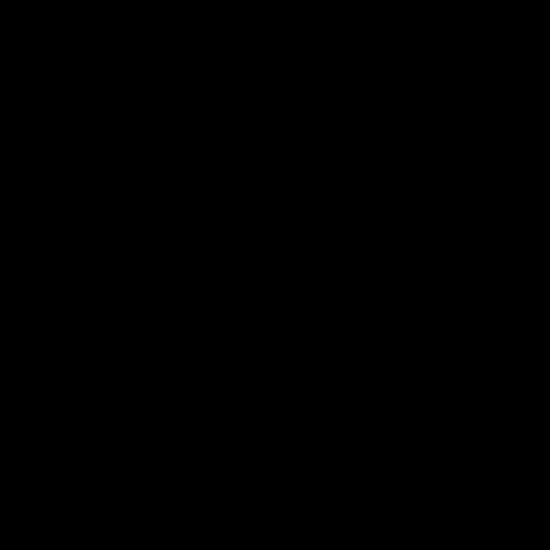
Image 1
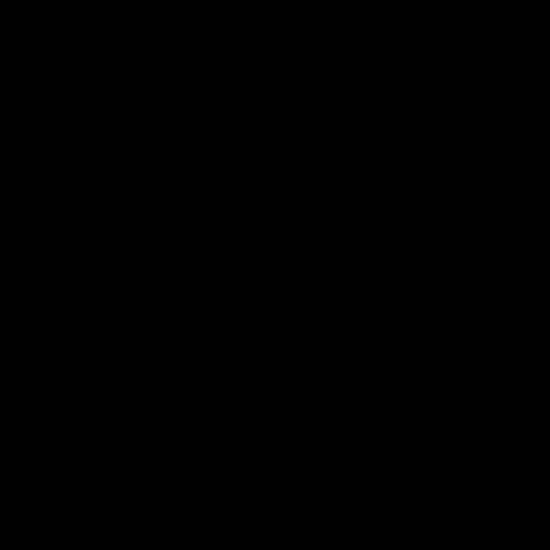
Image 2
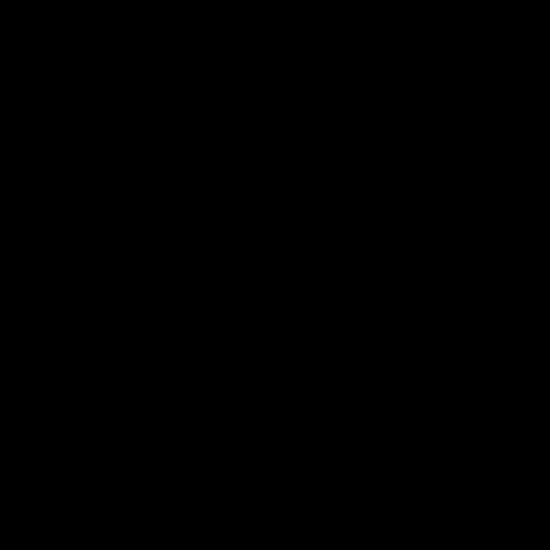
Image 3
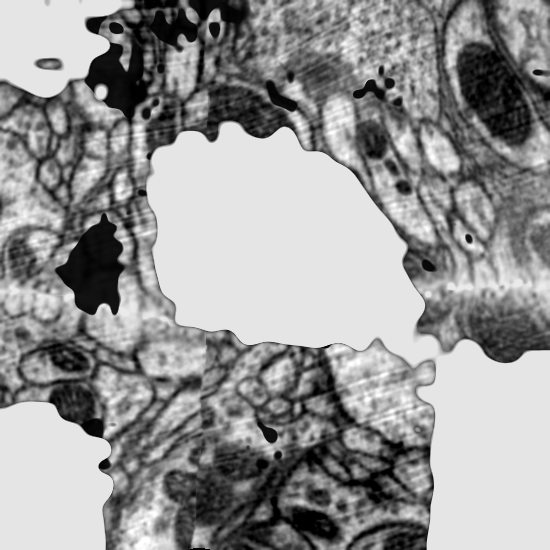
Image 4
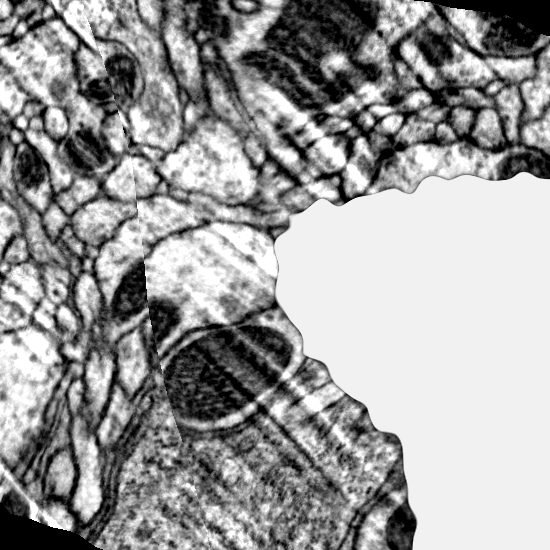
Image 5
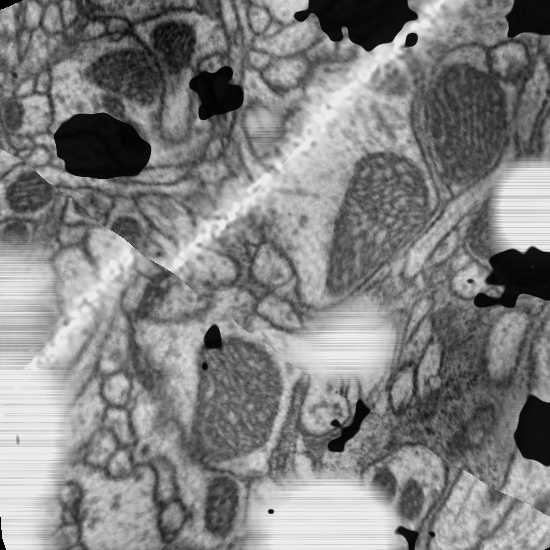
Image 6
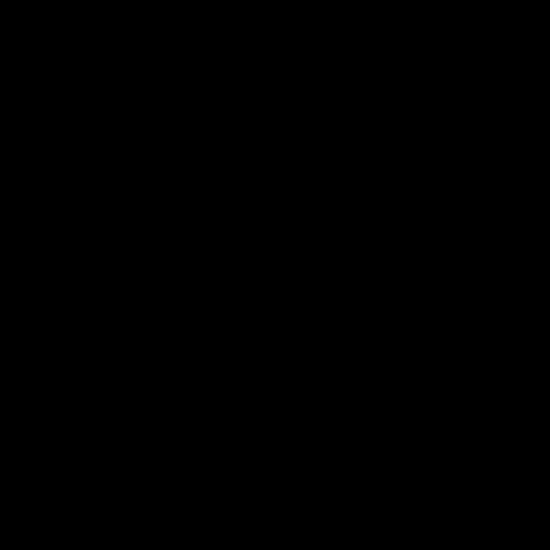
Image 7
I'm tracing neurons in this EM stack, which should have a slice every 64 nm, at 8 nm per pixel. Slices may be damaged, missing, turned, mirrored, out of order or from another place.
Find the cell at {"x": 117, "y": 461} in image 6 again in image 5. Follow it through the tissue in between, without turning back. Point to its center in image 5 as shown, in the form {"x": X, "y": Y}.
{"x": 67, "y": 324}

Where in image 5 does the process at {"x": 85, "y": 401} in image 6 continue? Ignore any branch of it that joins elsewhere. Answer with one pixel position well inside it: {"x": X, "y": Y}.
{"x": 95, "y": 221}

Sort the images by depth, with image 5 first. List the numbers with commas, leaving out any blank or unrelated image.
5, 4, 6

